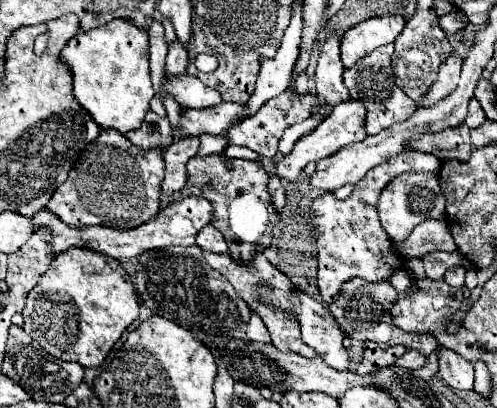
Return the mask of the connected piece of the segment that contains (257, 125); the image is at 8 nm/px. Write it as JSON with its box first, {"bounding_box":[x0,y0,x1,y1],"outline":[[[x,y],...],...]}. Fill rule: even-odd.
{"bounding_box":[226,90,312,158],"outline":[[[286,90],[282,92],[280,96],[268,100],[254,116],[238,122],[236,126],[232,126],[232,130],[226,132],[226,138],[230,144],[240,144],[240,146],[248,146],[250,150],[258,152],[260,156],[264,158],[272,158],[278,148],[278,140],[282,138],[282,132],[284,128],[296,124],[296,122],[302,122],[310,116],[310,108],[312,108],[312,94],[306,94],[306,96],[298,96],[294,90]]]}

